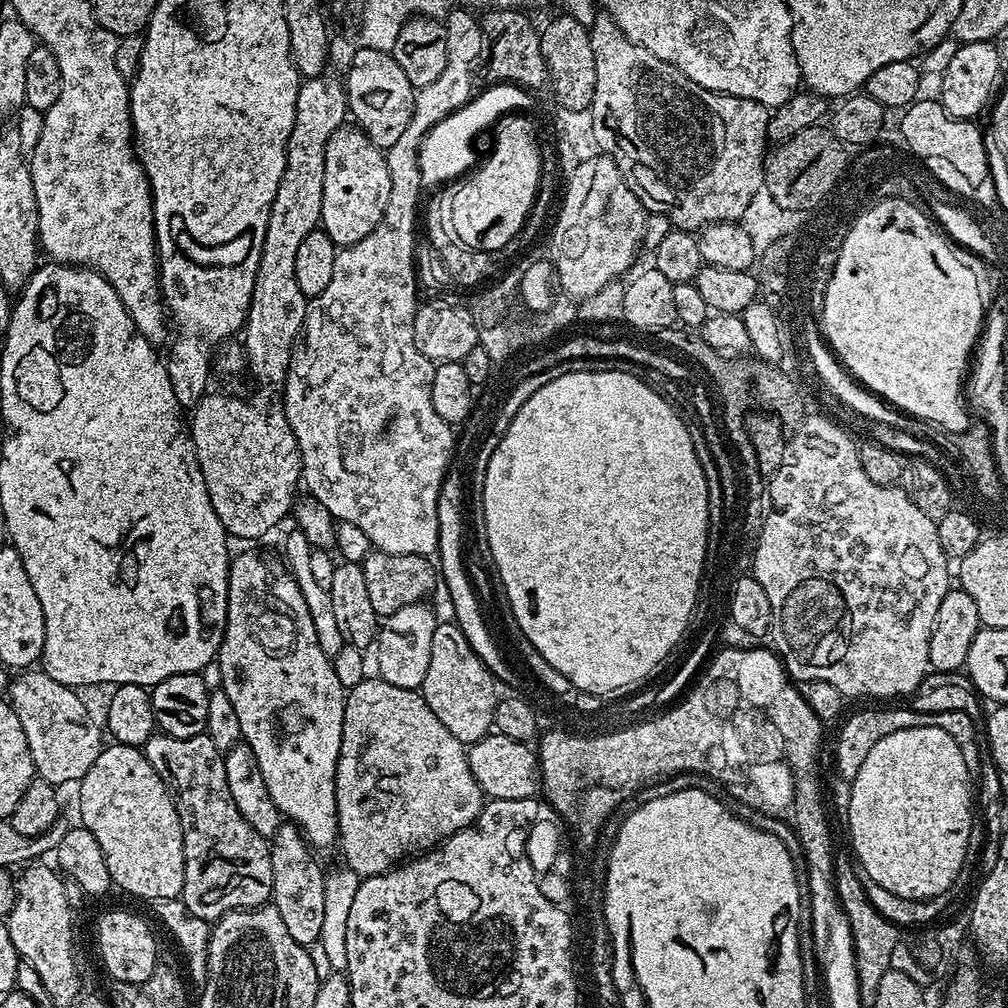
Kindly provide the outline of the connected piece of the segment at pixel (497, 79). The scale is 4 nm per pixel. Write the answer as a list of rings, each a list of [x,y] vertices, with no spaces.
[[[493,8],[485,11],[479,17],[480,29],[484,31],[486,55],[478,76],[485,80],[485,85],[495,85],[501,82],[521,85],[525,89],[545,87],[548,80],[548,67],[542,58],[540,33],[537,25],[532,25],[529,13],[514,8]]]

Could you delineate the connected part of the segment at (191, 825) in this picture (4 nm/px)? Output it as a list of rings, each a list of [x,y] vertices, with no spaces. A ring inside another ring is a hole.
[[[154,734],[142,745],[142,751],[176,803],[184,839],[182,899],[190,914],[198,914],[198,918],[215,922],[228,912],[265,907],[272,899],[272,850],[265,836],[258,834],[258,830],[246,822],[246,818],[238,812],[238,806],[234,806],[234,798],[230,798],[230,786],[226,786],[224,753],[214,746],[214,742],[210,742],[207,734],[194,738]]]

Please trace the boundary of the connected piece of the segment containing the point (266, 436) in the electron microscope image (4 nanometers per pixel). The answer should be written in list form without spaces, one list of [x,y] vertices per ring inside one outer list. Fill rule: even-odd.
[[[325,74],[301,83],[286,166],[270,210],[254,294],[242,329],[244,348],[248,351],[246,368],[248,364],[260,389],[253,400],[213,391],[205,394],[190,412],[192,441],[214,514],[218,514],[229,537],[235,539],[237,536],[240,540],[256,540],[266,535],[283,522],[287,512],[289,515],[293,511],[297,499],[296,484],[298,488],[302,480],[300,451],[284,413],[282,393],[292,349],[304,327],[309,297],[298,290],[294,258],[306,234],[317,231],[322,214],[326,142],[330,142],[330,134],[341,128],[348,115],[348,93],[341,77]]]

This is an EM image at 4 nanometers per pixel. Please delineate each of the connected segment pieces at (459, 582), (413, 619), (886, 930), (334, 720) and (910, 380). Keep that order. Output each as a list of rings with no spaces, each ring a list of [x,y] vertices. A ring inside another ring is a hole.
[[[445,478],[438,494],[438,526],[440,527],[440,546],[438,549],[438,568],[442,573],[442,584],[448,587],[448,596],[452,599],[452,608],[456,611],[455,623],[459,624],[462,634],[470,642],[470,646],[478,654],[478,658],[492,671],[493,677],[499,678],[504,672],[504,663],[500,657],[501,649],[492,641],[492,632],[480,613],[480,600],[464,573],[464,560],[460,557],[460,535],[464,532],[464,512],[460,503],[464,500],[464,484],[460,480]]]
[[[427,603],[407,604],[394,614],[383,617],[374,641],[376,668],[379,679],[390,682],[390,686],[423,689],[424,679],[430,670],[430,650],[438,617],[427,608]]]
[[[842,854],[835,857],[837,896],[841,906],[844,907],[854,938],[860,1002],[861,1005],[871,1006],[878,994],[878,985],[882,983],[884,975],[893,967],[892,955],[896,952],[896,943],[900,940],[901,929],[897,925],[891,924],[886,918],[882,918],[882,914],[878,914],[878,910],[874,910],[864,889],[861,873],[858,871],[857,865],[851,859],[849,860]]]
[[[240,552],[231,557],[228,566],[228,613],[226,614],[226,630],[220,643],[218,665],[220,664],[219,683],[224,689],[226,698],[234,706],[234,714],[238,714],[238,726],[243,743],[254,750],[254,758],[258,758],[258,770],[262,770],[262,779],[266,781],[266,790],[270,790],[270,798],[274,798],[274,806],[278,806],[281,817],[287,818],[304,834],[313,849],[328,848],[337,843],[336,831],[336,767],[342,746],[342,722],[344,721],[344,702],[346,690],[342,682],[338,682],[338,674],[334,674],[332,657],[326,655],[322,646],[318,646],[318,634],[314,634],[314,621],[310,619],[310,610],[306,610],[306,598],[302,590],[298,590],[298,582],[283,563],[271,564],[264,556],[256,552]]]
[[[885,198],[870,210],[866,210],[863,220],[853,220],[850,234],[848,235],[848,244],[842,248],[840,268],[835,268],[832,277],[829,279],[829,284],[826,286],[822,313],[824,330],[822,329],[822,332],[830,345],[831,351],[836,354],[840,363],[869,392],[890,402],[893,408],[904,414],[939,425],[945,433],[961,433],[966,432],[970,427],[970,421],[968,421],[970,412],[962,399],[962,385],[965,383],[966,369],[969,367],[970,357],[974,352],[972,336],[974,338],[979,337],[982,332],[982,325],[985,323],[986,301],[984,302],[983,298],[980,297],[980,280],[972,273],[971,266],[960,261],[958,254],[960,252],[953,247],[948,236],[933,223],[929,213],[923,207],[920,208],[915,208],[908,200]]]

